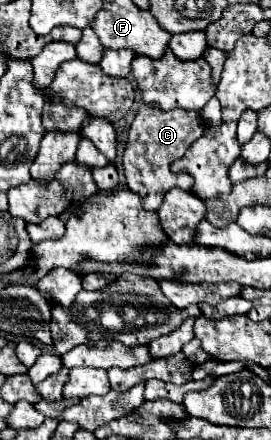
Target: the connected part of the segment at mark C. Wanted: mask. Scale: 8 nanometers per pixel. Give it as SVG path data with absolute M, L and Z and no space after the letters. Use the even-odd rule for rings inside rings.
M143 105L137 111L125 143L123 165L127 187L141 197L147 211L157 211L165 199L165 193L173 187L191 191L191 177L187 177L187 173L173 173L169 167L191 147L193 141L203 135L203 123L205 121L199 113L187 113L183 109L159 113L157 109L147 109L147 105Z

